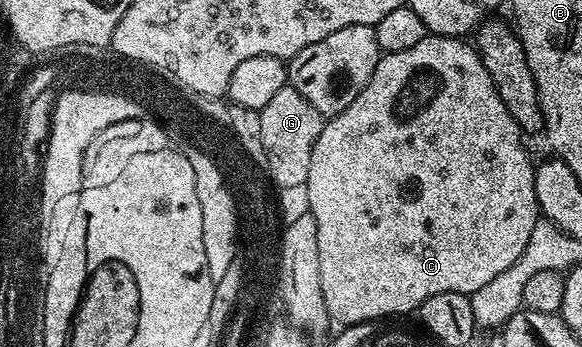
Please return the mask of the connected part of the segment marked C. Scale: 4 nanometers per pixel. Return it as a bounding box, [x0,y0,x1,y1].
[307,33,541,326]

